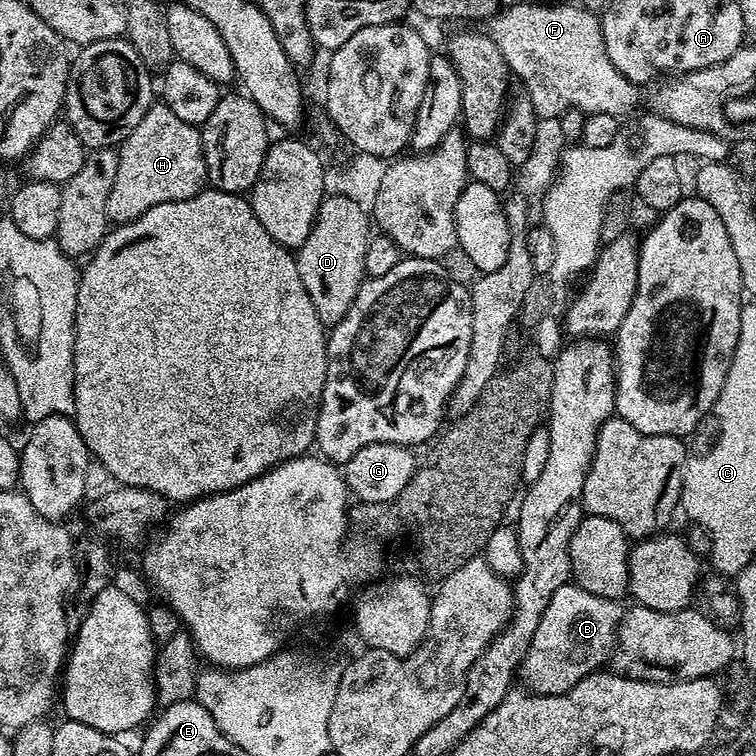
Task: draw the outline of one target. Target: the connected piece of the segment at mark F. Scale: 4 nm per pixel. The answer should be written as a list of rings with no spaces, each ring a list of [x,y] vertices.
[[[522,2],[506,10],[501,9],[487,20],[481,21],[480,30],[500,49],[508,69],[522,80],[528,98],[537,117],[557,119],[562,113],[572,108],[579,109],[585,115],[594,113],[622,116],[622,113],[632,109],[640,98],[639,87],[628,79],[610,61],[606,52],[605,39],[599,17],[591,10],[572,4],[530,4]]]

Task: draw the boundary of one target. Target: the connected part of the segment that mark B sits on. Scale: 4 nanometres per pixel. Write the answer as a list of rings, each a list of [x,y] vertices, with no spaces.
[[[575,582],[558,586],[538,622],[538,630],[534,630],[528,653],[524,655],[523,687],[539,696],[562,694],[597,671],[603,665],[600,663],[613,655],[616,647],[616,633],[620,631],[620,619],[625,613],[620,606],[617,601],[590,594],[590,590]]]

